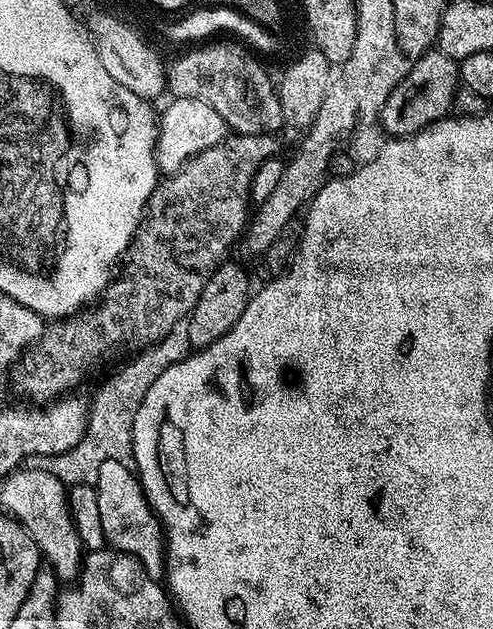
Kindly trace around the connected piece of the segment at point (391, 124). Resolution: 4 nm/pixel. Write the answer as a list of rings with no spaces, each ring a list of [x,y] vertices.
[[[439,48],[427,50],[420,59],[410,68],[410,72],[390,92],[384,107],[380,109],[379,125],[384,125],[384,130],[392,138],[409,138],[411,134],[417,134],[419,130],[424,130],[428,126],[433,126],[442,118],[449,117],[452,110],[452,101],[456,91],[460,86],[460,68],[457,59],[446,56]]]

